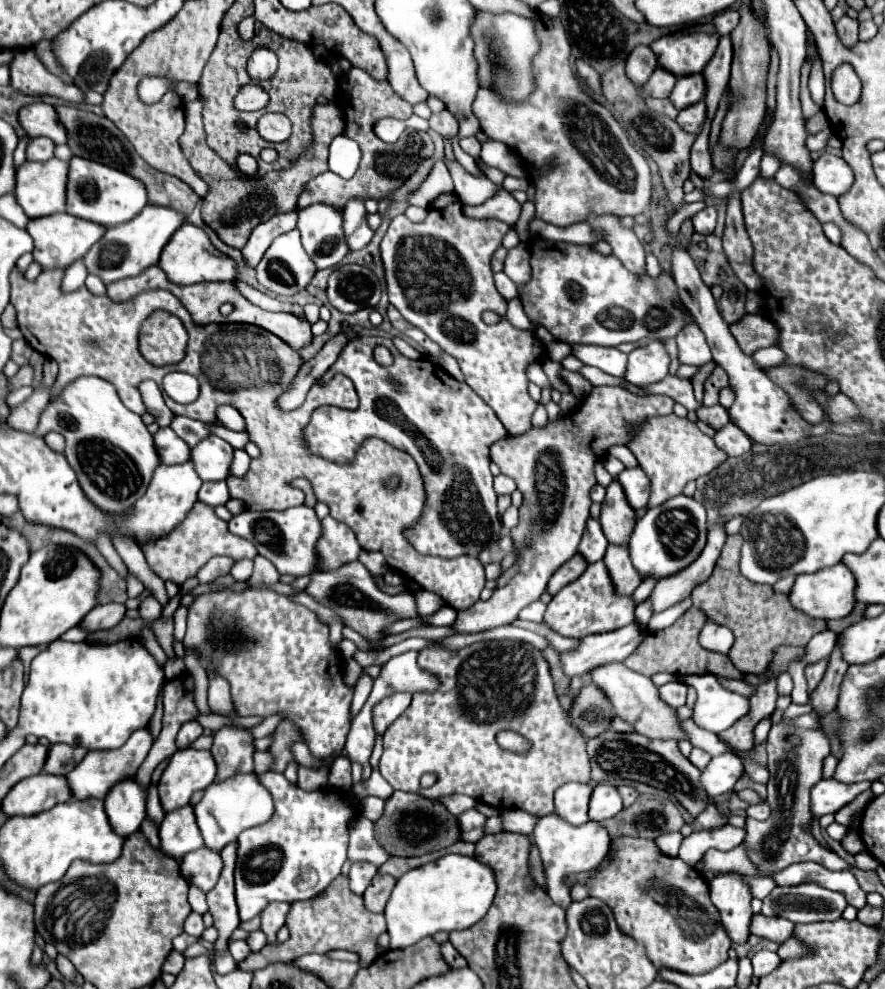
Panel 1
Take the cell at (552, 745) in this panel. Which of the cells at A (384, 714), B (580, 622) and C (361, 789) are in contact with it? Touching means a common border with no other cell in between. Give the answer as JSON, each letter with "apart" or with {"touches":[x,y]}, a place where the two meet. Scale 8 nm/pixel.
{"A":{"touches":[398,715]},"B":"apart","C":{"touches":[385,779]}}

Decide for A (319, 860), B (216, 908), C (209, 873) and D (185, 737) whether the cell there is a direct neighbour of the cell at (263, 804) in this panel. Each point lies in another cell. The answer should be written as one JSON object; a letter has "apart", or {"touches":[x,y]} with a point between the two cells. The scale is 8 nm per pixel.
{"A":{"touches":[270,815]},"B":{"touches":[227,845]},"C":{"touches":[210,849]},"D":"apart"}

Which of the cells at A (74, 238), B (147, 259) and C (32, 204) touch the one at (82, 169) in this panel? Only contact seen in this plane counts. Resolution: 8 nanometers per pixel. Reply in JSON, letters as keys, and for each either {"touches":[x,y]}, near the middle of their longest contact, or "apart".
{"A":{"touches":[86,219]},"B":{"touches":[129,220]},"C":{"touches":[65,185]}}

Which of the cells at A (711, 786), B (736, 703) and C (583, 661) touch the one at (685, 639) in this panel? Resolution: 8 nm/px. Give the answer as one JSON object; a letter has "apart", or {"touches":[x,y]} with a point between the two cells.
{"A":"apart","B":{"touches":[697,674]},"C":{"touches":[635,648]}}

